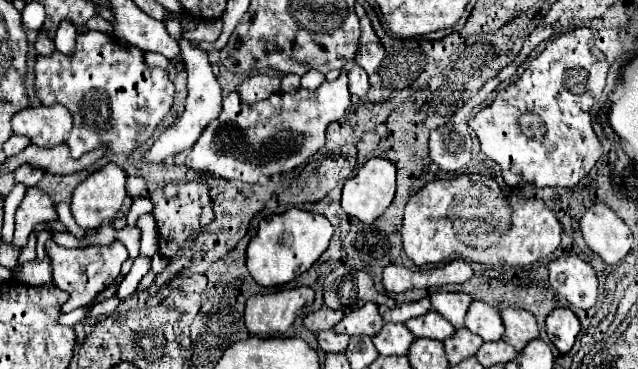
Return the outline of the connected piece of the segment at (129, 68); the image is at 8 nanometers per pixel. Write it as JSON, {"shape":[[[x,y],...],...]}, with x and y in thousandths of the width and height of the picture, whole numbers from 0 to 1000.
{"shape":[[[138,81],[122,92],[119,130],[110,152],[85,141],[78,152],[56,152],[53,173],[53,249],[69,287],[100,282],[116,325],[116,347],[107,363],[107,401],[113,428],[125,428],[135,412],[150,401],[166,401],[172,417],[207,417],[216,396],[223,396],[254,331],[254,320],[270,293],[273,228],[263,211],[260,190],[235,184],[226,168],[226,141],[219,130],[191,125],[179,98],[169,98],[154,81]]]}

